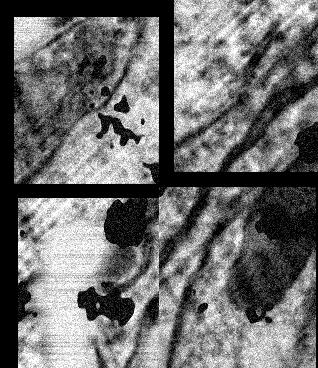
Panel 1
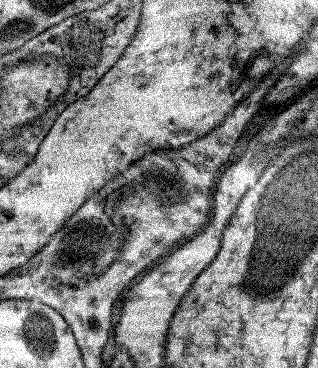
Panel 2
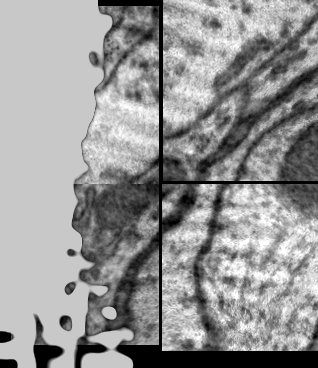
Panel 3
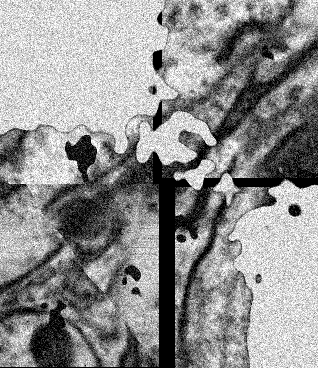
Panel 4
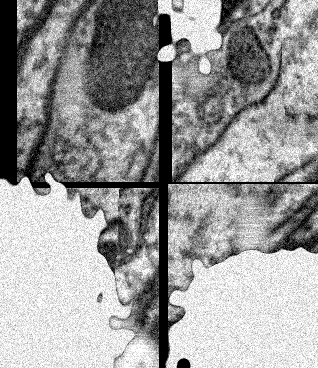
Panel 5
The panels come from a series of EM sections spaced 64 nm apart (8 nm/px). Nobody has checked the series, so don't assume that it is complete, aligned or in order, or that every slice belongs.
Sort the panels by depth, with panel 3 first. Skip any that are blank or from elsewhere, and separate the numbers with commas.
3, 4, 2, 1, 5

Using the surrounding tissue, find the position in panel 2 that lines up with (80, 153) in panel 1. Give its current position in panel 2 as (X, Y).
(63, 140)

